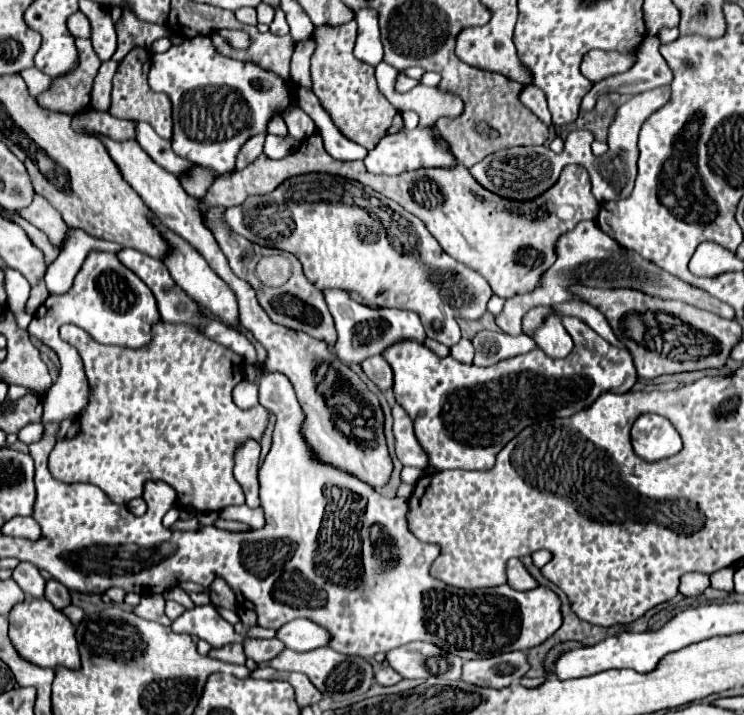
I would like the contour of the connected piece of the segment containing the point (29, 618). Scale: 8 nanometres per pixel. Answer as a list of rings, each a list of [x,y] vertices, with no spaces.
[[[33,598],[19,602],[11,612],[9,612],[9,638],[19,650],[23,658],[29,662],[35,662],[37,666],[43,668],[71,668],[79,670],[81,660],[79,660],[79,650],[77,650],[77,638],[75,638],[75,628],[69,622],[69,618],[57,610],[49,600],[45,598]]]

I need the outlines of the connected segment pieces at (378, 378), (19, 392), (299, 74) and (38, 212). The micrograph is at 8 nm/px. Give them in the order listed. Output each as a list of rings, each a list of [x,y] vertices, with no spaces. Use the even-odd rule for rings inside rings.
[[[383,356],[367,358],[365,362],[361,362],[361,368],[369,376],[369,380],[373,380],[381,390],[393,388],[393,370]]]
[[[9,386],[9,394],[7,394],[7,396],[9,396],[11,400],[19,400],[19,398],[23,398],[23,396],[29,396],[29,394],[31,394],[31,396],[37,396],[37,398],[41,396],[39,392],[31,390],[31,388],[25,388],[25,386]]]
[[[305,40],[299,46],[295,46],[295,52],[291,56],[291,80],[299,86],[312,89],[311,78],[309,78],[309,60],[313,54],[313,40]]]
[[[37,194],[31,206],[21,210],[21,216],[29,220],[33,226],[41,228],[49,236],[49,240],[61,248],[63,238],[67,234],[67,224],[63,222],[61,214],[47,200],[43,200],[43,196]]]

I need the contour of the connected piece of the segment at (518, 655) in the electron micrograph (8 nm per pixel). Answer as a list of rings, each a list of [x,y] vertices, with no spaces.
[[[505,652],[491,658],[477,658],[463,664],[463,682],[487,688],[503,688],[523,678],[529,670],[525,652]]]

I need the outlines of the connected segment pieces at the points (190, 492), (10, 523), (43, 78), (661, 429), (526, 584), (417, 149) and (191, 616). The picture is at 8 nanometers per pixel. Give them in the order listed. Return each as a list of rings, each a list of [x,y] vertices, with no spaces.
[[[159,322],[159,326],[155,326],[153,330],[153,340],[149,348],[139,348],[139,350],[131,350],[131,348],[121,348],[121,346],[103,346],[99,342],[95,342],[85,330],[73,326],[73,324],[65,324],[59,330],[61,340],[69,342],[71,346],[77,348],[79,356],[83,358],[85,364],[85,374],[89,378],[91,384],[91,402],[89,406],[83,410],[83,414],[79,416],[81,422],[81,430],[75,438],[71,440],[61,440],[55,444],[55,448],[49,454],[49,472],[55,480],[59,482],[89,482],[97,488],[101,488],[105,492],[105,496],[115,502],[115,504],[127,504],[129,500],[137,498],[143,494],[143,484],[147,480],[163,480],[167,484],[171,484],[177,492],[177,506],[187,506],[193,504],[193,508],[197,508],[197,512],[211,512],[211,510],[221,510],[225,506],[231,504],[243,504],[245,496],[241,486],[237,486],[237,480],[233,478],[233,452],[235,448],[245,442],[247,438],[255,438],[259,440],[265,426],[267,426],[267,416],[269,412],[263,406],[255,406],[251,410],[241,410],[233,404],[232,390],[241,380],[243,380],[243,370],[245,370],[245,362],[243,358],[239,358],[237,354],[233,354],[231,350],[227,350],[225,346],[211,342],[209,338],[205,338],[203,334],[199,334],[199,330],[191,328],[191,326],[173,326],[167,322]]]
[[[13,516],[1,526],[1,532],[7,536],[19,536],[19,538],[29,538],[37,540],[41,534],[39,524],[31,516]]]
[[[37,68],[23,70],[21,76],[23,76],[23,80],[25,80],[27,88],[29,88],[29,94],[31,94],[33,98],[37,98],[41,92],[49,90],[49,88],[51,88],[51,82],[53,82],[53,78],[49,78],[47,74],[43,74],[43,72],[37,70]]]
[[[655,414],[639,416],[631,428],[631,442],[643,460],[655,462],[667,456],[673,456],[681,450],[681,436],[673,424]]]
[[[511,558],[507,562],[507,584],[513,590],[533,590],[537,586],[537,582],[529,576],[519,558]]]
[[[411,130],[403,134],[391,134],[379,140],[379,144],[367,152],[365,156],[365,166],[373,174],[401,174],[407,170],[417,170],[417,168],[427,168],[427,166],[451,166],[455,164],[455,156],[451,152],[445,152],[439,148],[437,140],[427,132],[427,130]]]
[[[213,604],[185,610],[183,616],[173,620],[171,630],[195,634],[201,640],[209,642],[213,648],[219,648],[225,644],[242,643],[245,640],[244,636],[235,634],[233,626],[217,614]]]

